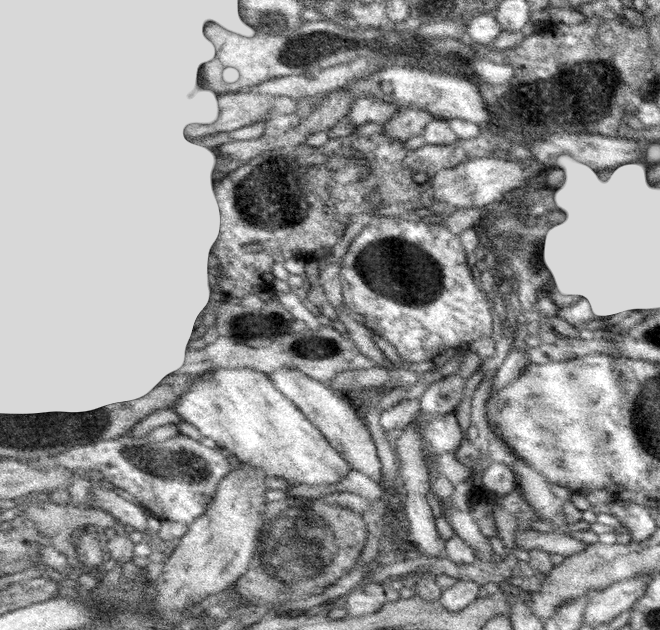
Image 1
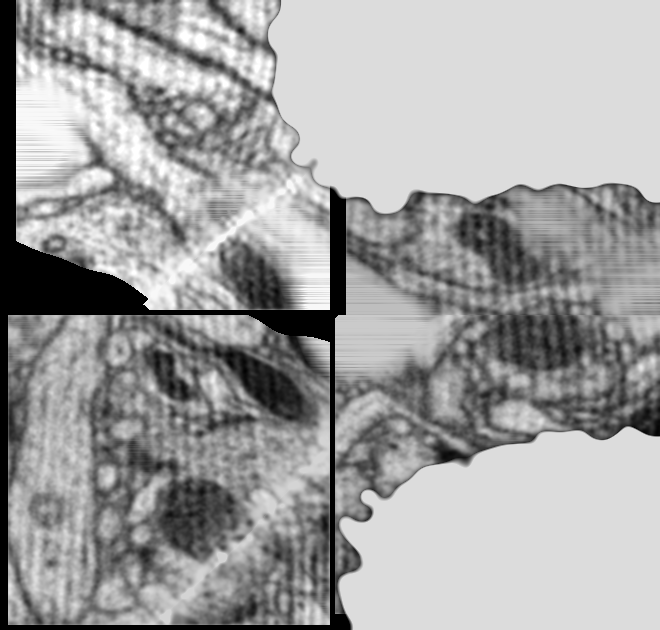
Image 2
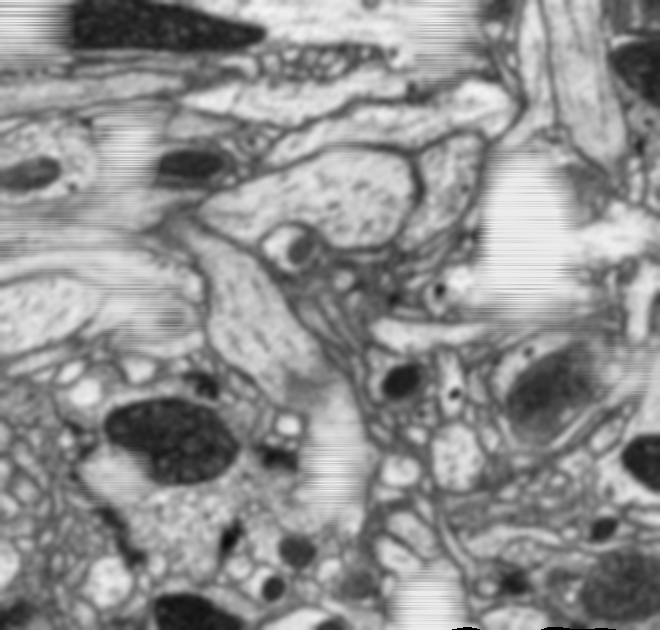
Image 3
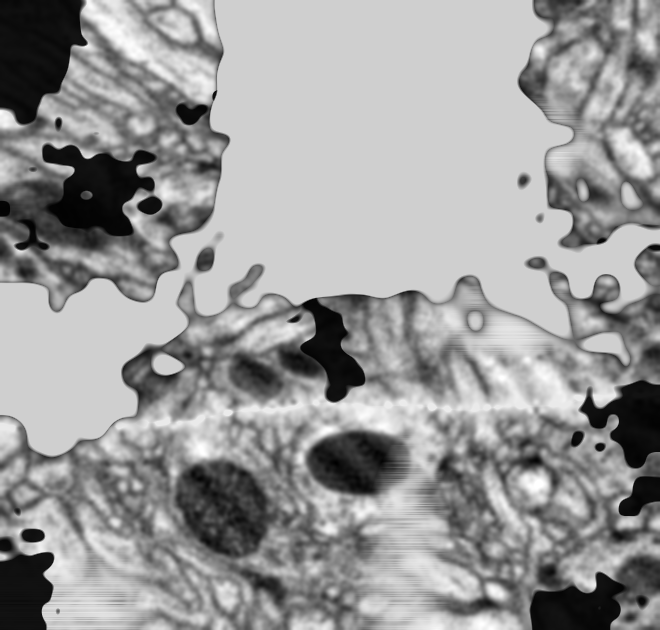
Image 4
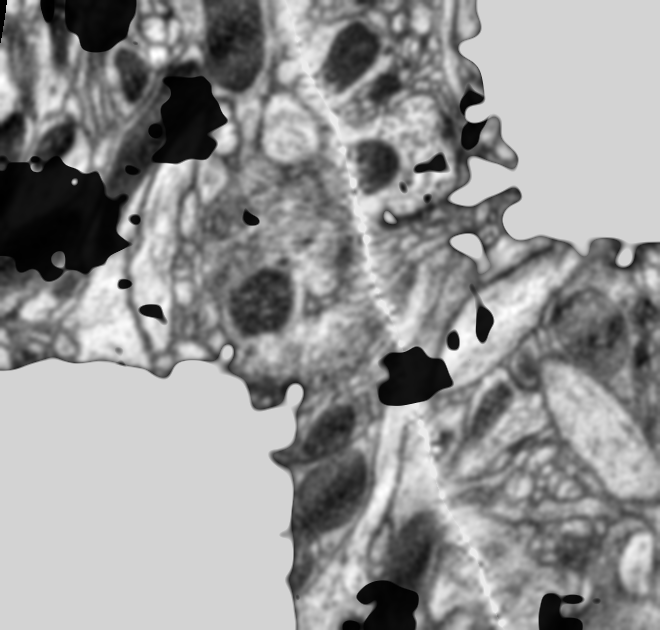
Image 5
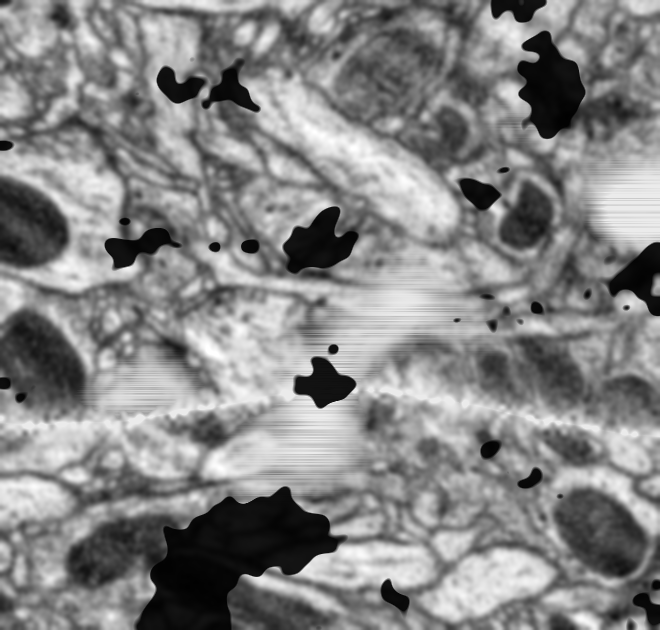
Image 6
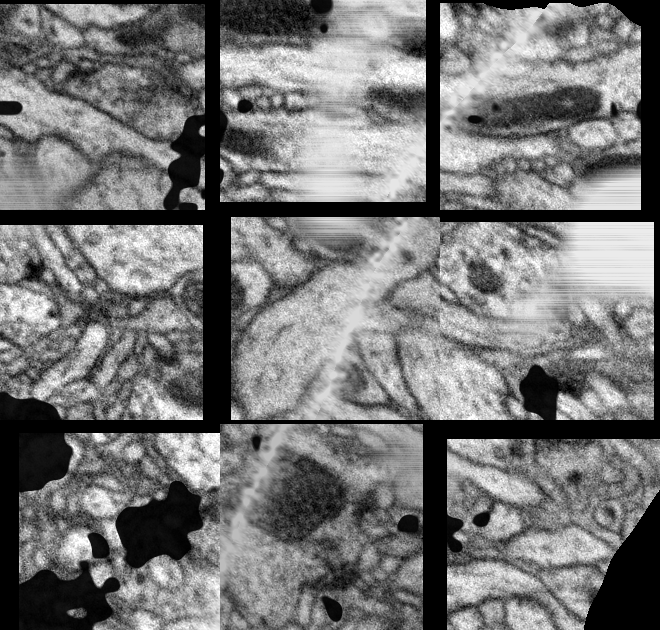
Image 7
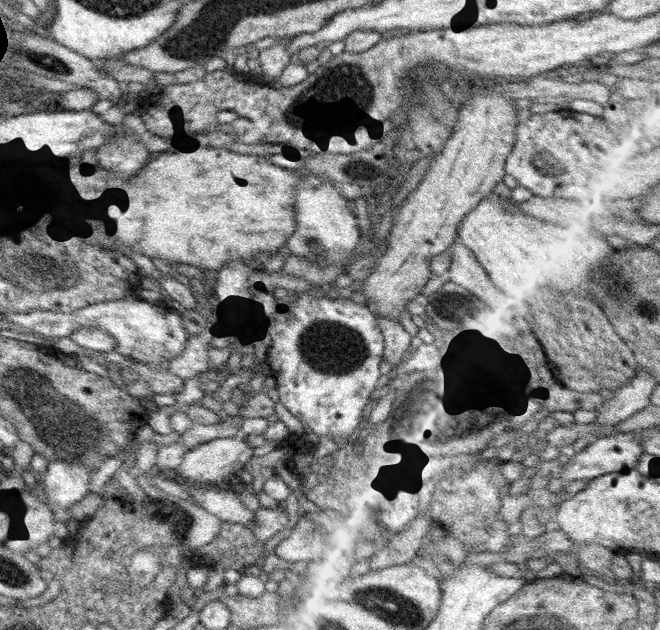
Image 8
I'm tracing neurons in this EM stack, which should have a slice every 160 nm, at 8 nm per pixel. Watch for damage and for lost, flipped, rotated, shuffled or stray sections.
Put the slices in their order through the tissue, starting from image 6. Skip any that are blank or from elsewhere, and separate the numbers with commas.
6, 5, 1, 4, 8, 7, 3, 2

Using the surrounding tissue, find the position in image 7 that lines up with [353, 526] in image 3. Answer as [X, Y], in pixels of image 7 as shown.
[124, 570]

